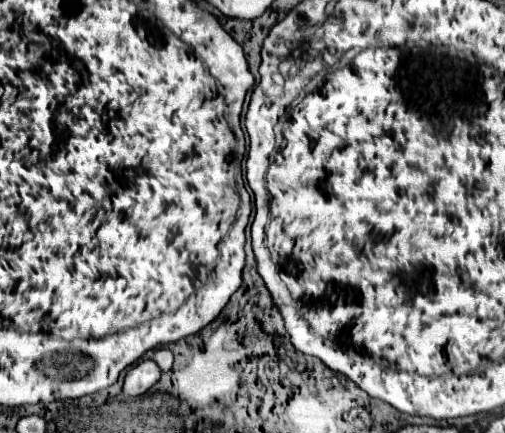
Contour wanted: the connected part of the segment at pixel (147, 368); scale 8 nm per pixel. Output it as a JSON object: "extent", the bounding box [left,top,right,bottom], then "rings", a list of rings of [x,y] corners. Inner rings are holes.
{"extent":[124,359,162,395],"rings":[[[144,359],[140,363],[136,363],[124,377],[124,393],[126,395],[142,395],[146,393],[158,379],[160,379],[162,371],[158,371],[158,367],[154,367],[152,359]]]}

